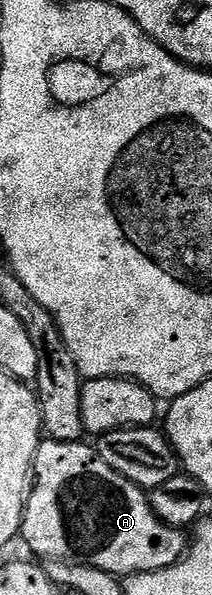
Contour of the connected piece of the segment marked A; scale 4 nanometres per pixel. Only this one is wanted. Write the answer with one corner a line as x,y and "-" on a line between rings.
47,438
39,442
36,453
34,454
34,466
32,468
32,486
29,488
26,497
26,511
22,514
22,529
20,532
21,542
26,542
38,555
43,555
46,559
53,561
65,561
71,565
89,565
100,569
104,573
115,577
129,577
132,575
143,575
149,571
159,571
165,567
171,567
174,563
179,563
182,556
188,550
188,535
185,530
170,527
152,509
147,492
143,488
136,486
132,481
128,481
116,469
109,467
102,460
97,450
93,446
85,447
85,442
61,443
55,439

